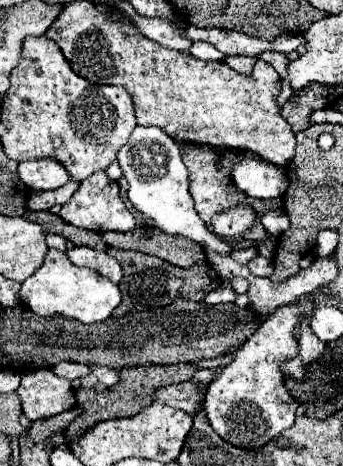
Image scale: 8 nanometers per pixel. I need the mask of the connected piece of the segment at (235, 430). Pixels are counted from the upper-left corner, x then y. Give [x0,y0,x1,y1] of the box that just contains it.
[203,299,313,449]

